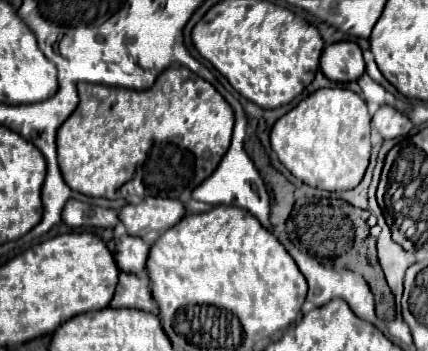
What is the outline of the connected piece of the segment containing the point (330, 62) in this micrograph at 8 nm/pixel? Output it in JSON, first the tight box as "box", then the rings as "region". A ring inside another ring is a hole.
{"box":[320,41,364,83],"region":[[[340,41],[324,47],[320,71],[336,83],[356,81],[364,73],[364,59],[360,47],[352,41]]]}

